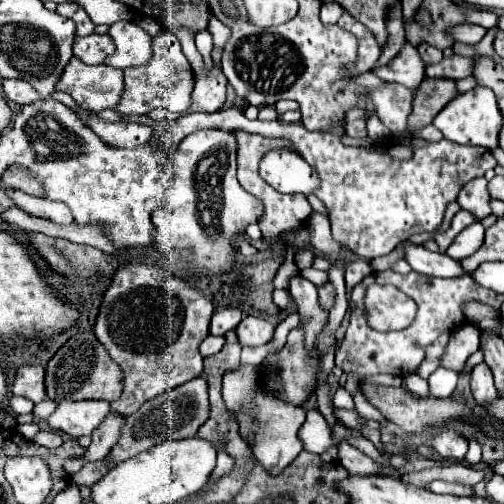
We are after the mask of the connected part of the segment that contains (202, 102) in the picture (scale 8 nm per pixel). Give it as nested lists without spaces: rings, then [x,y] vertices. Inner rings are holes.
[[[212,66],[210,70],[202,70],[200,74],[194,76],[194,92],[192,92],[192,104],[186,110],[188,114],[192,112],[218,112],[222,110],[226,102],[226,76],[222,74],[220,66]]]

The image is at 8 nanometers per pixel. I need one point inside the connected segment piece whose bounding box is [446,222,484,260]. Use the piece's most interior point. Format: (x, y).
(469, 240)

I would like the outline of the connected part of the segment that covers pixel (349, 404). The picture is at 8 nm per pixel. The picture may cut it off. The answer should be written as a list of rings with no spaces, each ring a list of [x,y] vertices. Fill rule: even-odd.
[[[338,388],[332,396],[332,402],[334,402],[334,408],[344,408],[344,410],[354,410],[354,400],[352,396],[344,390],[344,388]]]

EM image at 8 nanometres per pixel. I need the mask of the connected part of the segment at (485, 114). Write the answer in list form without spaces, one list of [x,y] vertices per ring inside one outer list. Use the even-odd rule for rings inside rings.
[[[476,86],[470,92],[458,94],[452,102],[448,102],[446,108],[438,112],[438,116],[432,122],[446,140],[458,142],[458,144],[472,144],[472,146],[484,146],[484,148],[498,148],[498,134],[502,128],[502,112],[498,108],[496,94],[490,88]]]

